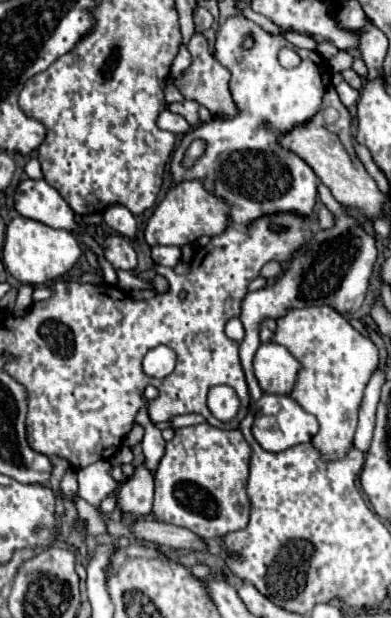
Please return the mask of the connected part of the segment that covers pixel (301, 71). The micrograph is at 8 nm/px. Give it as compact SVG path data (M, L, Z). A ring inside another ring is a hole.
M240 16L228 18L220 26L216 34L214 58L232 74L230 92L238 114L230 120L214 118L186 132L170 160L172 182L178 184L184 180L200 180L210 194L230 204L228 220L238 228L246 228L246 224L262 214L298 212L310 216L318 196L318 178L300 156L282 148L279 140L284 133L308 121L320 110L322 96L328 88L328 80L332 78L326 60L318 52L300 50L284 36L272 36L258 24ZM246 36L254 38L252 48L244 48L242 42ZM284 46L302 56L300 66L292 70L280 66L278 52ZM196 138L206 140L208 148L196 166L186 170L182 166L182 158L190 142Z

